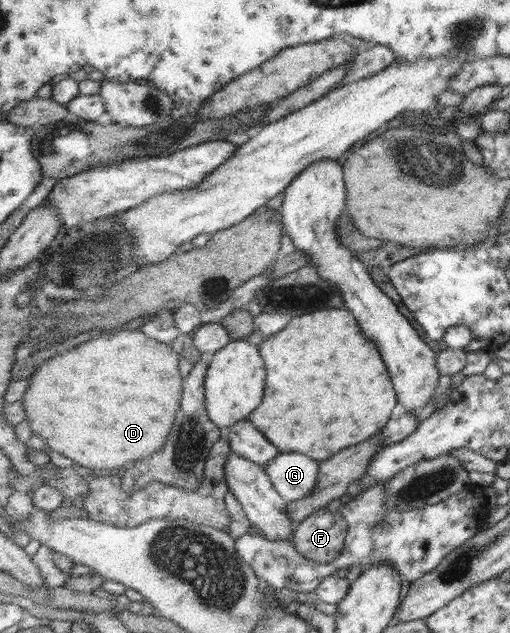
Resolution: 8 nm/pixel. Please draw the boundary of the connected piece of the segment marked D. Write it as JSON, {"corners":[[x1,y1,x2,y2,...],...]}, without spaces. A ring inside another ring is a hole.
{"corners":[[139,329,117,331,114,334,105,333,94,339,89,339,66,353,61,353,56,357,47,359,29,376,30,383,21,401,26,412,26,419,30,423,31,431,33,434,41,436,53,452,70,459,75,463,75,466,82,465,94,472,100,470,115,472,119,468,129,468,130,466,127,462,149,458,159,448,163,448,169,432,173,432,173,428,175,428,177,411,181,410,181,399,183,398,184,388,184,378,181,376,181,370,179,370,179,362,181,361,182,357,173,350,171,345,159,342]]}

